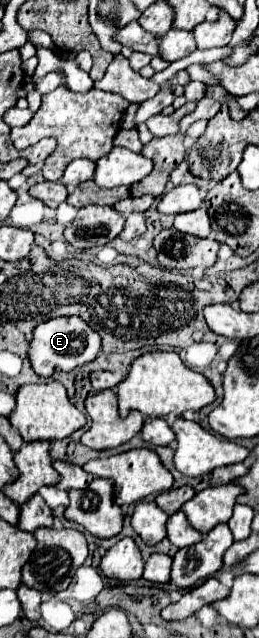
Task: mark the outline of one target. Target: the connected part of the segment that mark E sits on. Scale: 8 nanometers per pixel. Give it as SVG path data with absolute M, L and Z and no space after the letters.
M59 316L59 318L49 318L47 322L33 328L33 338L29 342L29 360L39 376L49 378L57 370L69 372L77 366L95 360L99 350L101 350L99 334L81 316L67 316L67 318Z

